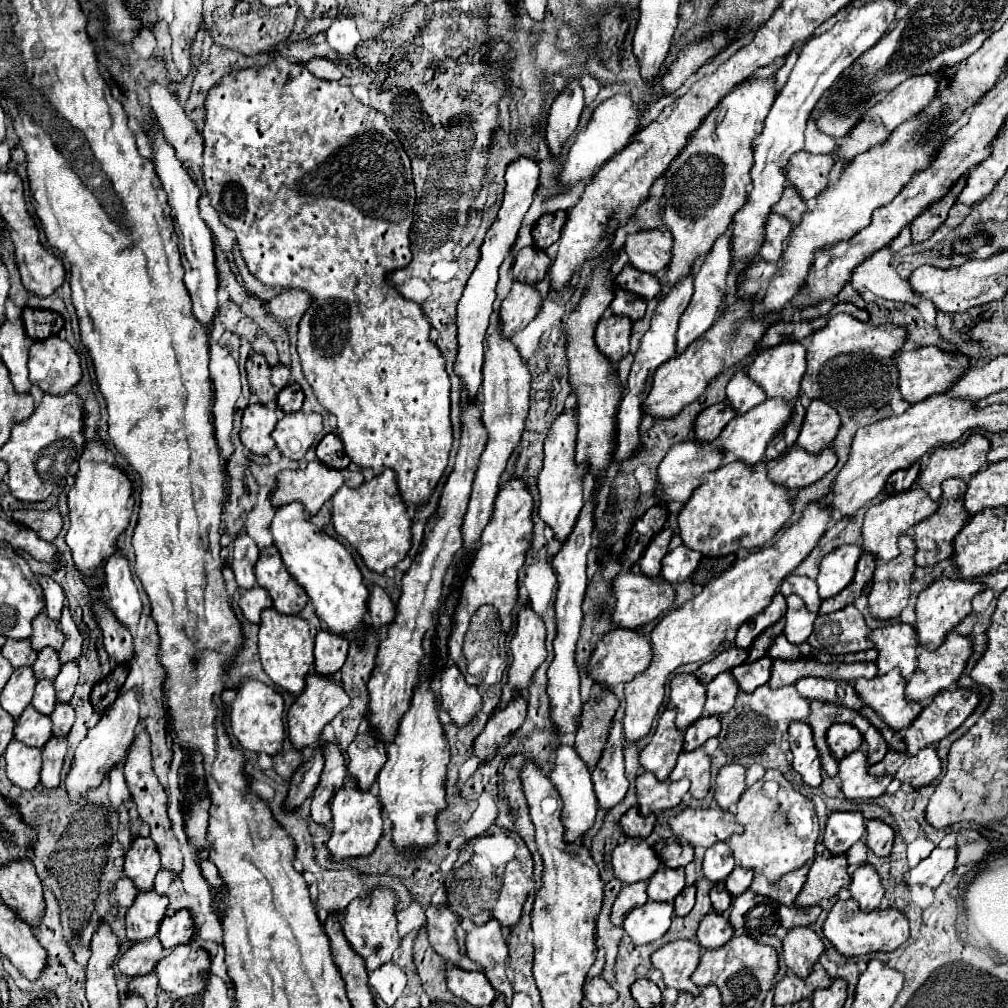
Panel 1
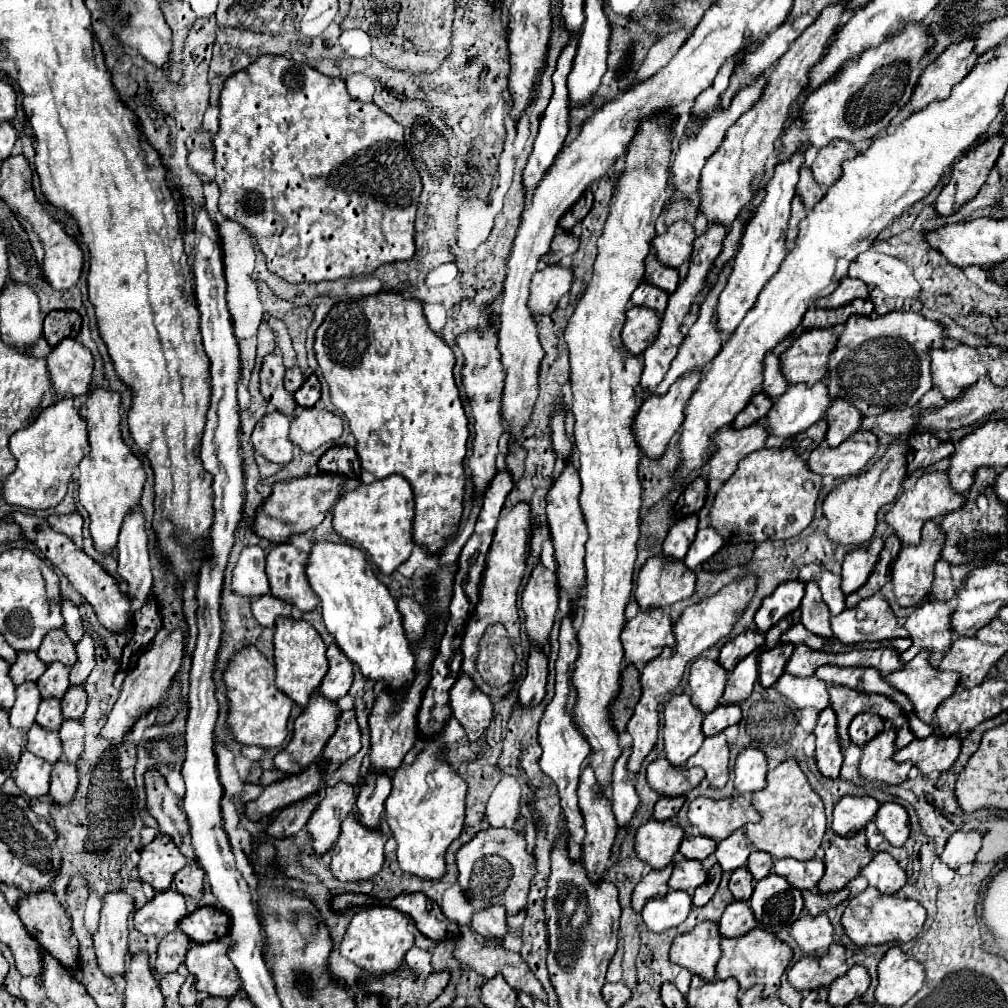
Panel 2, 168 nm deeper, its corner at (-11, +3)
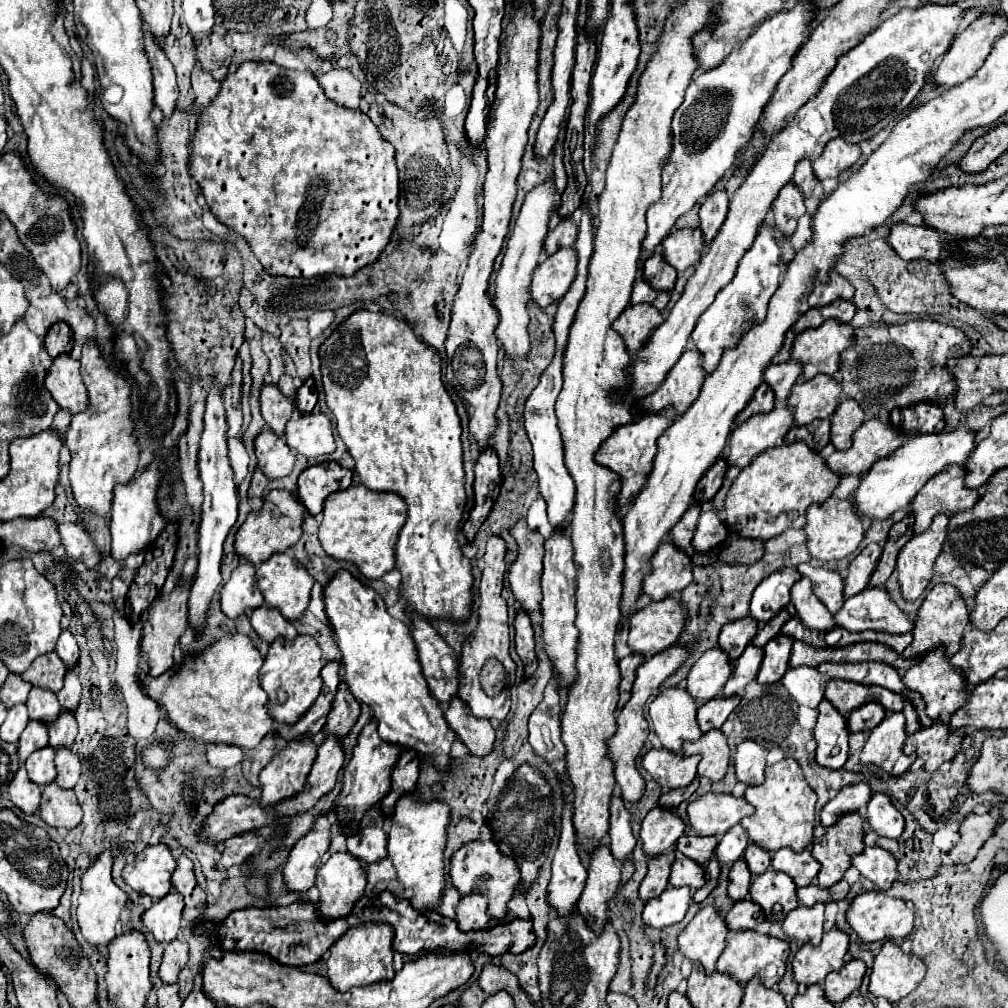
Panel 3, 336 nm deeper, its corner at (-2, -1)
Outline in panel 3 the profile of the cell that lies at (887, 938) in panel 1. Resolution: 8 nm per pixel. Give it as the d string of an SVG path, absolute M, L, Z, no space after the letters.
M862 892L852 900L846 912L846 920L862 942L902 940L914 928L914 910L900 898L890 898L882 892Z

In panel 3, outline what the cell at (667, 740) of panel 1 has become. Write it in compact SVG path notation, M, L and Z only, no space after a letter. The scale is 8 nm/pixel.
M666 688L662 690L650 704L650 720L654 724L654 730L656 730L656 736L660 738L662 746L670 752L682 752L682 744L686 740L694 742L702 736L698 724L696 724L696 700L688 696L686 688Z

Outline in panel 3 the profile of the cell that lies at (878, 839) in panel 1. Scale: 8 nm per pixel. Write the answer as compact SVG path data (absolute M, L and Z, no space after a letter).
M872 794L870 802L868 802L868 810L866 810L870 828L882 836L882 838L900 838L902 830L904 830L904 818L902 814L894 808L894 804L890 802L890 798L886 794Z

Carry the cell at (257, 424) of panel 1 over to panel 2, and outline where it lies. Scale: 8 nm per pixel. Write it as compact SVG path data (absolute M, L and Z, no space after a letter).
M271 412L261 418L251 434L253 448L269 462L287 464L293 458L293 442L287 438L289 420L281 412Z

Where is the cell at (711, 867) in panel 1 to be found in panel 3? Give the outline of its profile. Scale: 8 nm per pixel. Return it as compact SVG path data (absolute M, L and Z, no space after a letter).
M736 824L736 826L730 828L730 830L724 834L724 838L718 842L714 856L716 856L716 860L718 860L720 864L730 864L730 862L736 862L736 860L742 858L746 846L748 846L746 830L744 830L740 824Z

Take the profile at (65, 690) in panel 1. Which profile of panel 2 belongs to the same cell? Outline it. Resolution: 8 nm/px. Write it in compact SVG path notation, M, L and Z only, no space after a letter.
M83 686L79 688L69 688L67 696L61 700L61 712L65 720L83 720L87 708L87 694Z

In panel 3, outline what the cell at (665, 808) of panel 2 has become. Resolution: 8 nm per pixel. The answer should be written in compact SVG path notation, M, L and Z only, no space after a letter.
M690 784L688 788L680 788L680 790L670 790L670 792L666 792L666 794L660 796L660 806L672 810L672 808L678 806L680 802L688 800L688 798L694 794L694 790L696 790L696 784Z

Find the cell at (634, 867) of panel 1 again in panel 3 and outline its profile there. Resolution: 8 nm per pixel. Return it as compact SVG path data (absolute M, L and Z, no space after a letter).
M652 808L642 820L640 840L642 850L648 858L660 856L664 850L676 844L676 840L684 834L684 822L666 808Z

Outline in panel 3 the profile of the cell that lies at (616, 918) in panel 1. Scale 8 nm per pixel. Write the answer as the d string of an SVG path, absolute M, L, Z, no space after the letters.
M674 848L666 850L664 854L660 854L658 858L652 858L648 862L648 874L644 876L644 880L640 882L640 888L638 888L642 902L648 902L664 892L664 888L668 886L672 862L674 862Z

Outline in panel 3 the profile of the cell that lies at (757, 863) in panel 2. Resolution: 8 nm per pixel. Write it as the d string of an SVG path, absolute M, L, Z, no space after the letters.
M750 844L750 846L746 848L744 860L746 860L750 872L756 874L756 876L762 874L762 872L766 872L766 870L770 868L770 854L768 854L764 848L756 846L756 844Z

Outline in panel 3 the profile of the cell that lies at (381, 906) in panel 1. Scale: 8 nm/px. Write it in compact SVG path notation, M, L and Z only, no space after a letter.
M362 924L362 928L354 928L354 932L346 932L334 948L326 954L328 978L332 986L340 992L346 992L352 986L368 986L378 980L392 980L394 978L394 932L390 932L388 924Z

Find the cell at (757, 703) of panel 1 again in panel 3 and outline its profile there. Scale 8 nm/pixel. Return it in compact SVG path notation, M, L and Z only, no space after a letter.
M800 666L800 668L790 668L780 682L798 704L804 704L808 708L818 708L818 704L824 700L824 688L828 676L816 672L816 668Z

